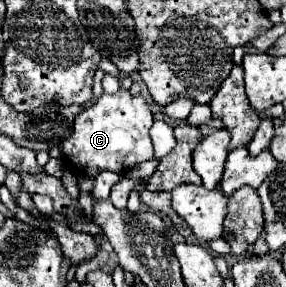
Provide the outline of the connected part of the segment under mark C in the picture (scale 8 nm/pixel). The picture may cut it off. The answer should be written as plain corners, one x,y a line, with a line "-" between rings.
120,89
114,95
104,93
76,115
74,133
62,143
66,163
76,173
84,173
88,177
96,177
102,171
126,175
138,163
152,159
152,141
148,135
150,127
152,111
142,95
134,97
126,89

